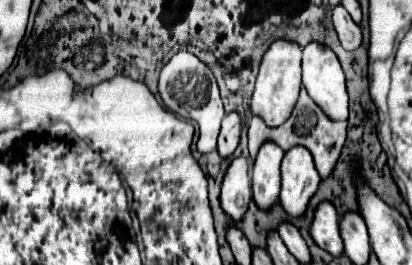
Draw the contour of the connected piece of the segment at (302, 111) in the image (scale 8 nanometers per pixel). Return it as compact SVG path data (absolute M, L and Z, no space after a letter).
M302 88L300 96L298 96L298 102L296 102L296 106L294 106L294 110L290 114L290 118L282 126L270 128L260 116L254 116L250 120L250 124L248 124L248 148L250 148L250 158L252 160L256 156L256 150L260 148L260 142L266 142L266 140L276 142L282 150L290 150L296 144L306 146L312 152L312 156L314 156L314 164L316 164L318 174L322 178L326 178L332 172L332 168L334 168L334 164L336 164L336 160L340 156L340 150L342 150L344 142L346 142L346 122L330 120L324 114L324 110L308 96L306 88Z

